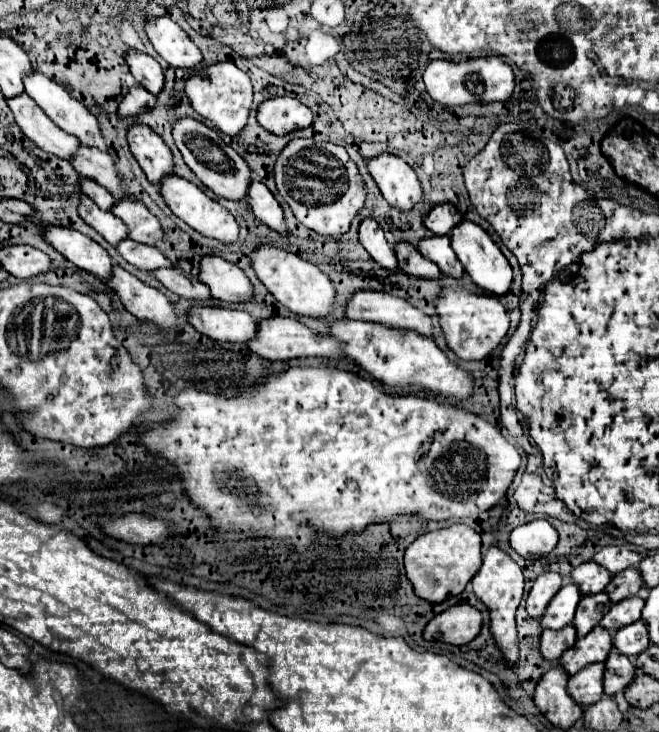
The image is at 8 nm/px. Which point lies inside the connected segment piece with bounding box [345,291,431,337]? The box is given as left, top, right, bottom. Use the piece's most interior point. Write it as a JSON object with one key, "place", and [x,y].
{"place":[373,306]}

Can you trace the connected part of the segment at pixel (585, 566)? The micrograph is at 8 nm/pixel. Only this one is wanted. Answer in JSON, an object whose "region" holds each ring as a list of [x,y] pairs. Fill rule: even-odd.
{"region":[[[589,561],[589,563],[581,563],[571,571],[571,583],[577,583],[581,595],[593,595],[593,593],[601,593],[607,583],[611,581],[611,573],[605,571],[601,565]]]}

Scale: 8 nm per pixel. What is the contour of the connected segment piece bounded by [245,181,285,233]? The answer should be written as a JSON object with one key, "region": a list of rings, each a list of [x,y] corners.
{"region":[[[251,181],[245,201],[249,203],[251,211],[255,213],[255,217],[257,217],[259,221],[263,221],[267,227],[271,227],[271,229],[275,229],[275,231],[279,231],[279,233],[285,233],[283,211],[281,211],[281,207],[279,207],[279,203],[275,201],[273,193],[271,193],[263,183]]]}

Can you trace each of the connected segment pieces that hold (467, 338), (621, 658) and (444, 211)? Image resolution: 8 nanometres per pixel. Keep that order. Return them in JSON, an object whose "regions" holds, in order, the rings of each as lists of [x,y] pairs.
{"regions":[[[[447,287],[437,295],[435,309],[439,315],[439,323],[441,323],[447,347],[463,361],[473,361],[473,359],[479,361],[487,357],[509,331],[509,315],[505,307],[499,303],[499,299],[493,295],[473,293],[461,287],[457,289]]],[[[611,651],[605,659],[605,675],[603,675],[603,687],[607,695],[615,695],[617,691],[623,691],[635,677],[635,665],[629,661],[627,655],[621,655],[619,651]]],[[[439,203],[433,205],[433,209],[425,215],[425,227],[437,235],[447,235],[453,225],[461,223],[463,215],[457,211],[455,205],[451,203]]]]}

